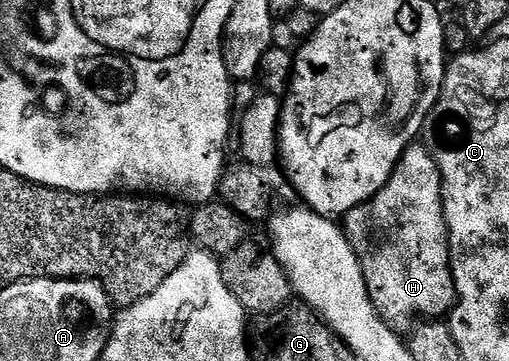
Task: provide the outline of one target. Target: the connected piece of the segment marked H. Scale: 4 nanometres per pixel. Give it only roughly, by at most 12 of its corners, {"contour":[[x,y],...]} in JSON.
{"contour":[[408,147],[343,216],[370,301],[401,329],[455,307],[442,181]]}

